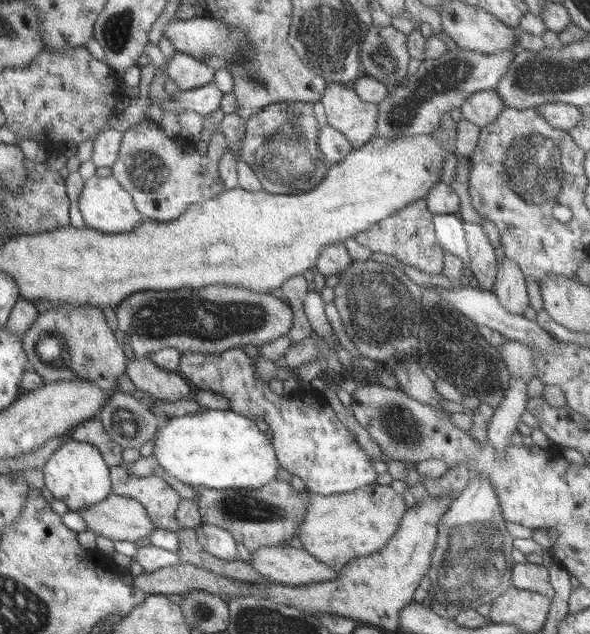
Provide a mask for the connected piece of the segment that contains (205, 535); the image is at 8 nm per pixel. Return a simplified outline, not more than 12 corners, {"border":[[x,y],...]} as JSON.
{"border":[[203,524],[195,535],[207,553],[237,560],[229,531]]}

